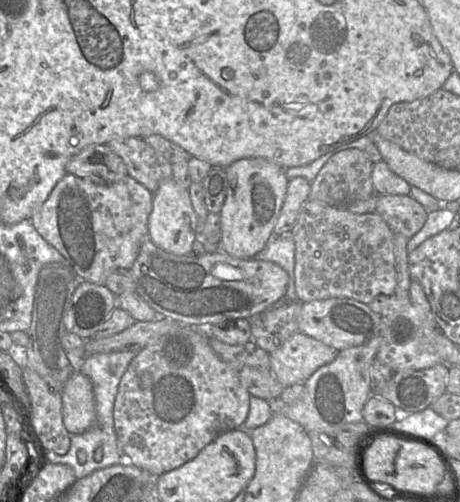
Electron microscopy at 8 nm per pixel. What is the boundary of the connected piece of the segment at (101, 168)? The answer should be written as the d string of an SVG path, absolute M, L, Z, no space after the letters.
M90 144L72 156L66 172L98 185L110 185L128 176L122 158L108 144Z

